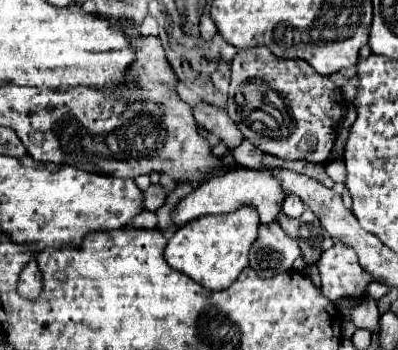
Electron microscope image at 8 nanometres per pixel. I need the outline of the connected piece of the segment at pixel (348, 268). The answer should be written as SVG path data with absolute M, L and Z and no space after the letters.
M336 242L332 248L328 248L317 267L322 276L322 294L332 302L340 298L366 298L368 284L374 280L360 266L354 248L344 242Z

